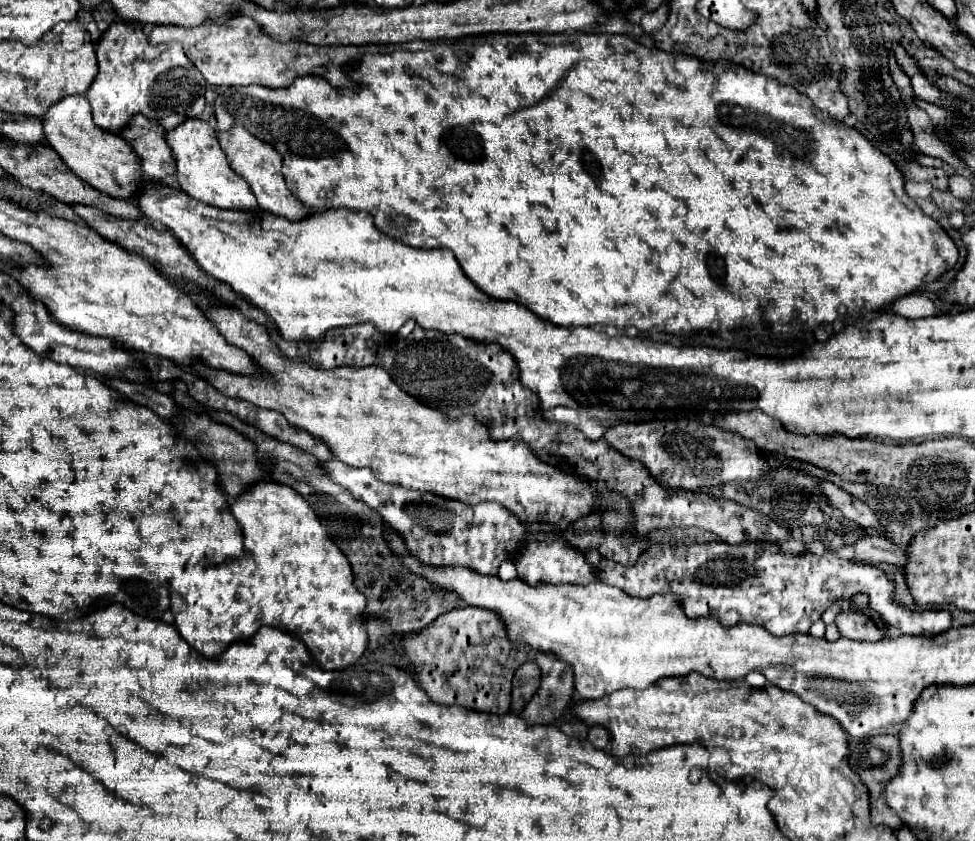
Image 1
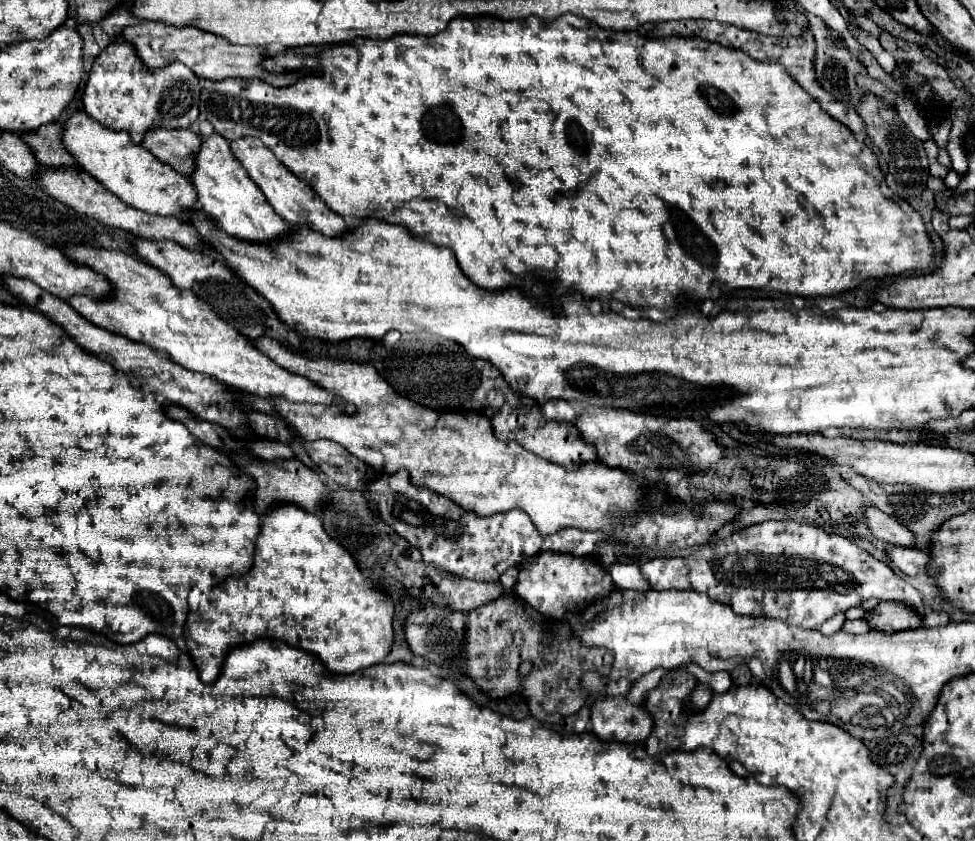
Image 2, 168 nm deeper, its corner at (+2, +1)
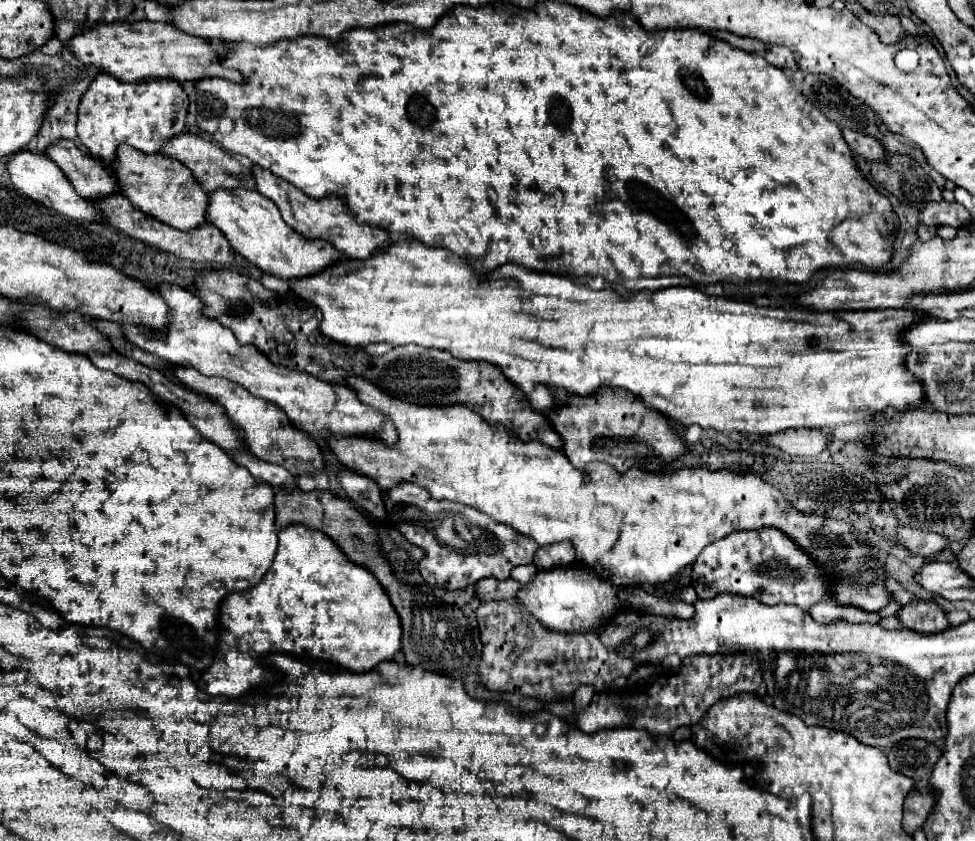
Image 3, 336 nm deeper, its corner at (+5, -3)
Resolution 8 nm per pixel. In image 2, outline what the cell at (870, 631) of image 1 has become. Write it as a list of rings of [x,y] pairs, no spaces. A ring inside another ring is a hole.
[[[881,602],[875,610],[867,612],[865,620],[873,630],[883,632],[899,632],[923,626],[923,618],[919,618],[911,606],[899,606],[899,602]]]

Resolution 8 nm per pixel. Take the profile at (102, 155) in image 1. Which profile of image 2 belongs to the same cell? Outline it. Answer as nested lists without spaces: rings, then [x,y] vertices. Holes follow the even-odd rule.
[[[79,110],[65,124],[63,142],[75,160],[79,160],[79,166],[115,196],[119,196],[127,206],[159,216],[181,216],[197,210],[197,192],[193,190],[195,186],[189,182],[189,178],[159,162],[147,148],[133,144],[127,132],[103,128],[99,122]]]

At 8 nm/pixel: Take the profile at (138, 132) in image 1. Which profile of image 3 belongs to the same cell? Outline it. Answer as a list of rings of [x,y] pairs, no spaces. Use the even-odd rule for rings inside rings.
[[[178,134],[174,138],[170,138],[162,148],[160,154],[176,158],[178,162],[182,162],[184,166],[188,166],[196,178],[196,182],[202,186],[202,190],[218,190],[218,188],[238,188],[238,186],[246,186],[248,190],[256,188],[256,182],[252,178],[252,170],[242,166],[240,162],[236,162],[230,154],[226,154],[222,148],[216,148],[212,144],[212,140],[206,140],[198,134]]]

